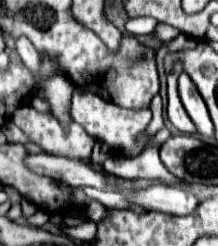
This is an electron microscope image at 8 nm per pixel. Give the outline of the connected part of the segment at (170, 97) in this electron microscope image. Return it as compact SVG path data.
M177 64L175 72L169 74L169 78L167 78L167 116L169 116L171 124L179 132L183 132L183 134L195 134L197 128L193 126L191 118L187 116L187 112L185 112L181 100L179 100L179 94L177 94L177 76L179 76L179 72L181 72L181 66Z

